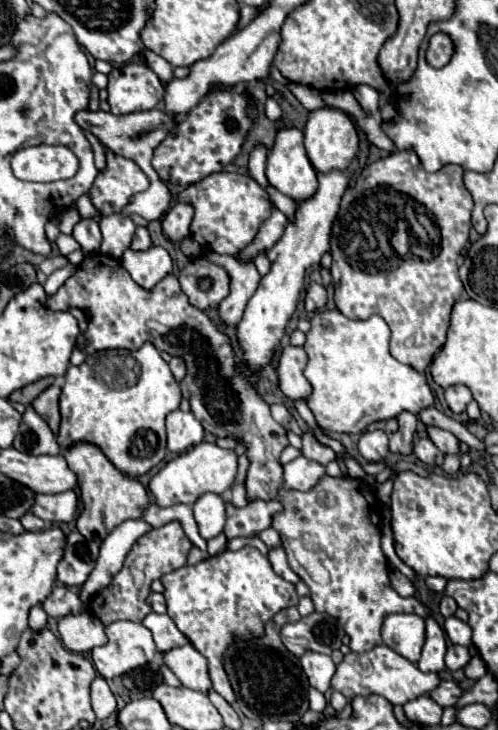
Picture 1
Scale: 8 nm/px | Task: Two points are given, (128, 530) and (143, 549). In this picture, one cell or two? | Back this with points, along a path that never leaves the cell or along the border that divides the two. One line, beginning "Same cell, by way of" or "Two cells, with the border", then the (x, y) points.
Two cells, with the border (100, 594), (112, 582), (112, 578), (123, 568), (126, 556), (134, 547), (134, 544), (153, 527)

